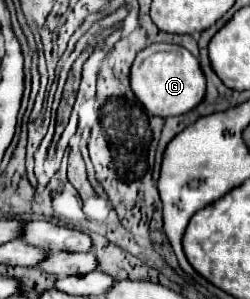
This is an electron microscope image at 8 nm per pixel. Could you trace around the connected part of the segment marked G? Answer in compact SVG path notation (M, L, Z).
M151 44L141 50L131 66L131 88L143 106L161 118L181 116L203 102L207 84L199 60L177 44Z

